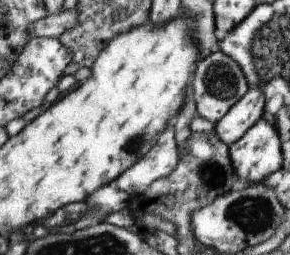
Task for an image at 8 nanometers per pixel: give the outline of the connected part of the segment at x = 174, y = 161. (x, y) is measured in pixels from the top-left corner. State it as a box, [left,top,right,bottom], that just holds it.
[113,121,179,197]

